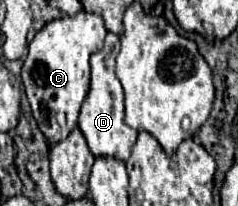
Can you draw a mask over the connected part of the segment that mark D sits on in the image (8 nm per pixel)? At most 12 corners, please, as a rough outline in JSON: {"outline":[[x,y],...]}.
{"outline":[[108,32],[90,58],[92,82],[78,126],[96,158],[132,154],[114,74],[120,40]]}

